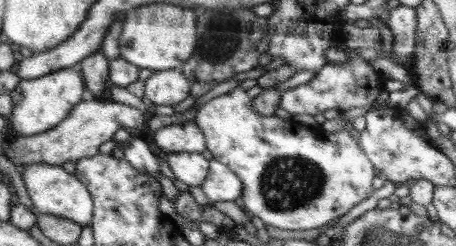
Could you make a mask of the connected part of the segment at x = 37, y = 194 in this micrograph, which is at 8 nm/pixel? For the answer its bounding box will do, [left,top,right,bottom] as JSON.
[22,164,93,227]

